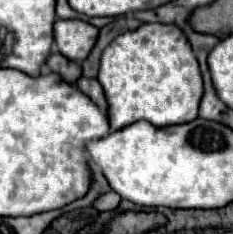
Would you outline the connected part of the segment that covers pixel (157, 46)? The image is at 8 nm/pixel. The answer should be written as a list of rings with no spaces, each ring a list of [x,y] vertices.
[[[143,24],[137,30],[117,36],[101,56],[99,82],[109,102],[109,124],[111,130],[119,130],[137,120],[147,120],[155,126],[185,124],[197,118],[199,102],[203,98],[203,76],[197,56],[179,26],[175,24]]]

